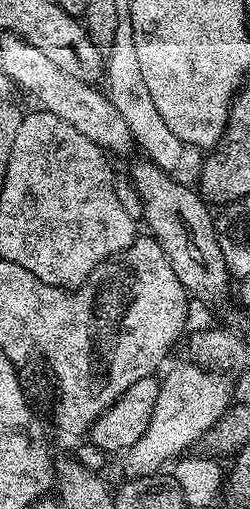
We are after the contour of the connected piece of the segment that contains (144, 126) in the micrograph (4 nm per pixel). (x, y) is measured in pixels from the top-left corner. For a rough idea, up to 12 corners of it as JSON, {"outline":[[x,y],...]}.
{"outline":[[131,20],[105,55],[106,94],[134,146],[169,172],[185,144],[165,125],[137,66]]}

